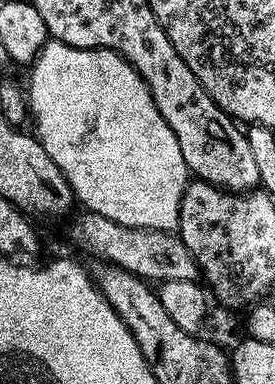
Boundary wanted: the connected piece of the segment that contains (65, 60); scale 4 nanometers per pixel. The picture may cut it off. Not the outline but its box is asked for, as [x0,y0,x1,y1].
[27,40,191,231]

